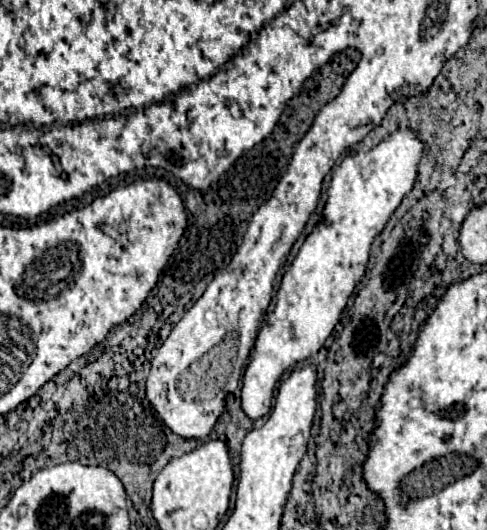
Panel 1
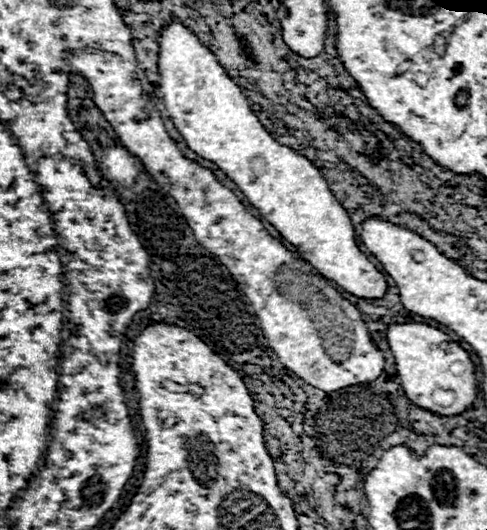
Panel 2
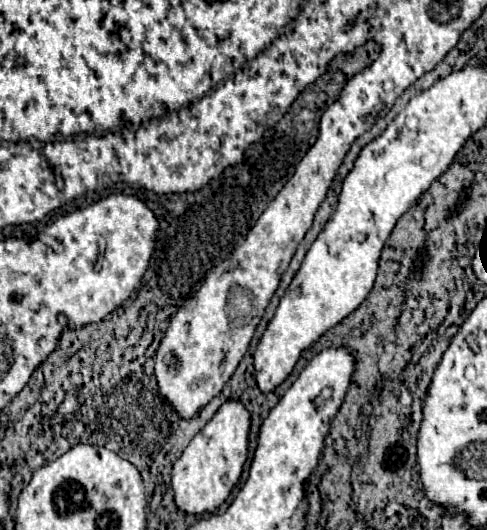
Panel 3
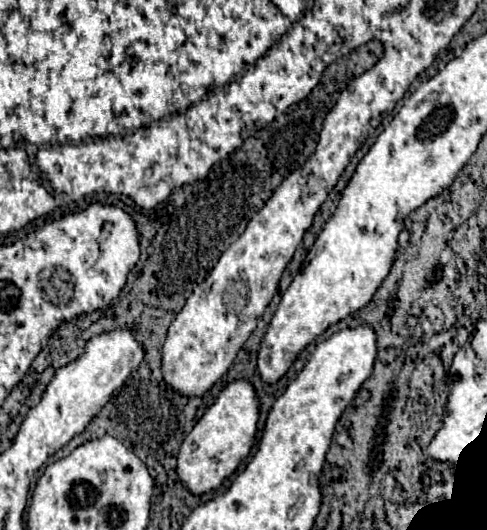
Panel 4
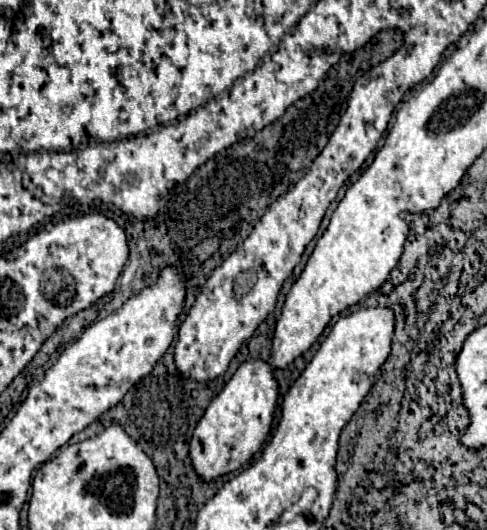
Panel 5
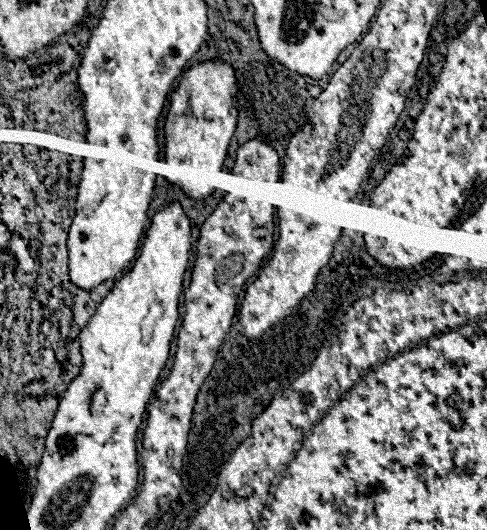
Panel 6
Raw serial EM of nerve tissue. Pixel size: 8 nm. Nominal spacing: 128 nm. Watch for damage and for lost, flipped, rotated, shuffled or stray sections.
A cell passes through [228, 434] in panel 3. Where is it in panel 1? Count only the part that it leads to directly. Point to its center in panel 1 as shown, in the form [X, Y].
[191, 495]

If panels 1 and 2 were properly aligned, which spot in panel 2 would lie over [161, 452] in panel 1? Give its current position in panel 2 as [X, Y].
[394, 401]

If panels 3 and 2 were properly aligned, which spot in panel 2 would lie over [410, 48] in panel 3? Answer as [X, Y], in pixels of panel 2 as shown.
[89, 34]

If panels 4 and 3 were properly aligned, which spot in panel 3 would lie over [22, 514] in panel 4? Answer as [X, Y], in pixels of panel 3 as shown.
[17, 509]

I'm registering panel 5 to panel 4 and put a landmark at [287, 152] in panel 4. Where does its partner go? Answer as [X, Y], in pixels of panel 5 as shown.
[288, 154]

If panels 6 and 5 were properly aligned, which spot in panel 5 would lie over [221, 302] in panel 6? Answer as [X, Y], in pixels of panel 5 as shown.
[272, 243]

